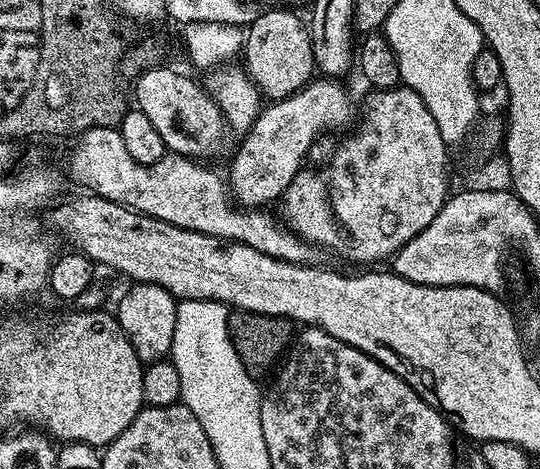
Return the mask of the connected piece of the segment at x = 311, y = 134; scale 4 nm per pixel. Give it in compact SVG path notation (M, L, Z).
M315 78L289 98L268 103L251 129L242 137L243 145L234 149L229 187L242 207L262 209L280 199L283 191L304 167L315 140L324 134L346 133L356 123L357 104L335 78Z

